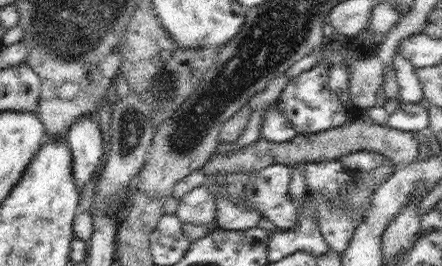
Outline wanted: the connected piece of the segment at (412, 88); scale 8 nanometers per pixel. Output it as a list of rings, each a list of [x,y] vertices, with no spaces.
[[[397,50],[396,56],[392,58],[393,71],[395,72],[396,82],[399,85],[399,99],[406,103],[418,103],[423,98],[422,82],[418,80],[416,69],[412,66],[409,59]]]

